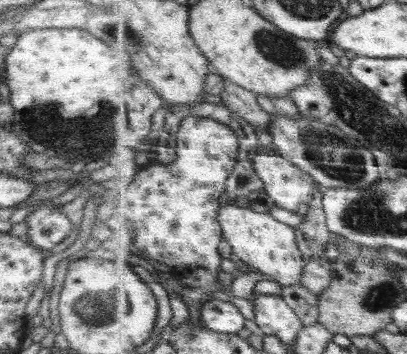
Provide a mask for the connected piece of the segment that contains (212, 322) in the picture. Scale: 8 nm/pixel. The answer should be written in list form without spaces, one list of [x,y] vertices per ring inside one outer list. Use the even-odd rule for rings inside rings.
[[[212,299],[204,305],[202,317],[205,328],[220,333],[237,334],[246,328],[246,316],[233,302]]]

